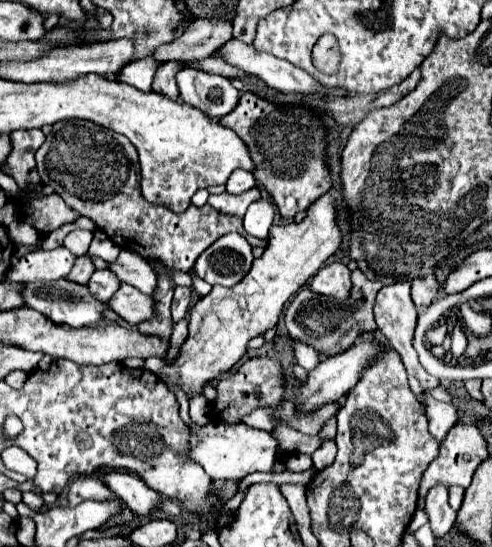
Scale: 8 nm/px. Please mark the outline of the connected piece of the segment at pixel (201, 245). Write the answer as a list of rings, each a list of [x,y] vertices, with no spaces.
[[[83,119],[57,121],[53,131],[55,133],[47,135],[45,143],[35,153],[41,181],[45,181],[45,185],[51,187],[71,209],[93,219],[95,225],[123,249],[131,249],[145,259],[159,259],[171,269],[191,271],[195,259],[213,241],[231,231],[247,237],[251,247],[267,245],[243,229],[243,219],[225,215],[209,203],[203,207],[189,207],[183,213],[173,213],[171,209],[165,209],[165,205],[145,201],[141,197],[137,151],[125,135],[113,133],[105,127],[101,127],[101,133],[93,133],[99,131],[99,127]]]

